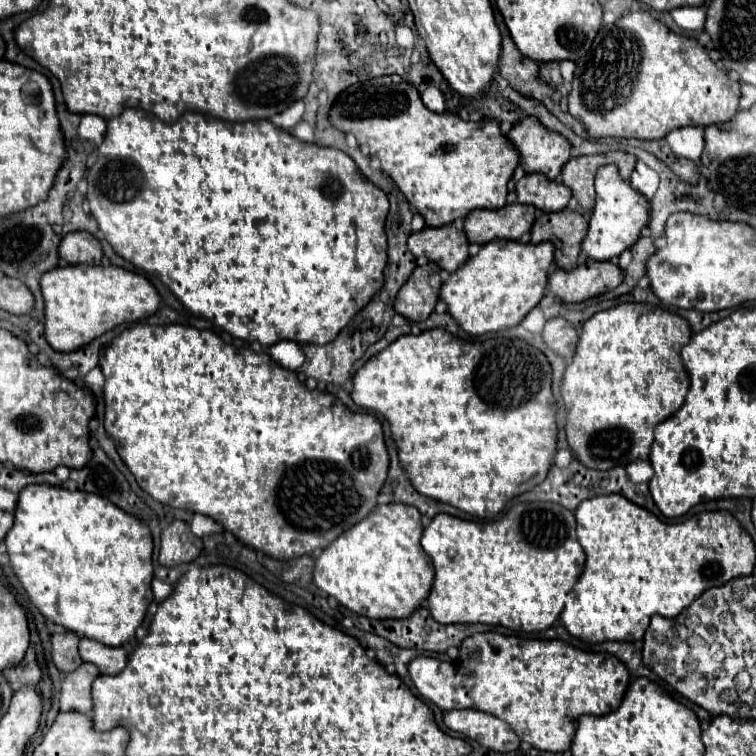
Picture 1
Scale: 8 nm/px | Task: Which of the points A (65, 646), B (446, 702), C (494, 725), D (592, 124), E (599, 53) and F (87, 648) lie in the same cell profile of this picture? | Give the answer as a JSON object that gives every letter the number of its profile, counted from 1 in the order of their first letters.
{"A":1,"B":2,"C":3,"D":4,"E":4,"F":5}

